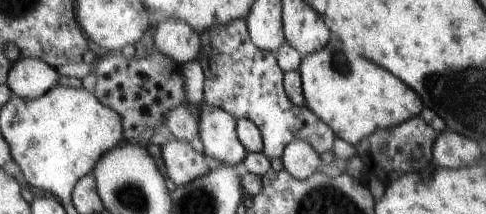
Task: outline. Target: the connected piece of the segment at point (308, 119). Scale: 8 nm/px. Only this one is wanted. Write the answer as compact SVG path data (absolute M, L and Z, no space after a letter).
M245 19L214 25L199 36L201 46L196 60L204 72L205 101L209 107L223 109L235 120L253 121L262 134L262 153L269 160L281 159L286 145L300 138L312 145L318 155L335 150L339 140L334 131L308 107L290 103L283 86L285 73L270 51L262 51L252 43Z

